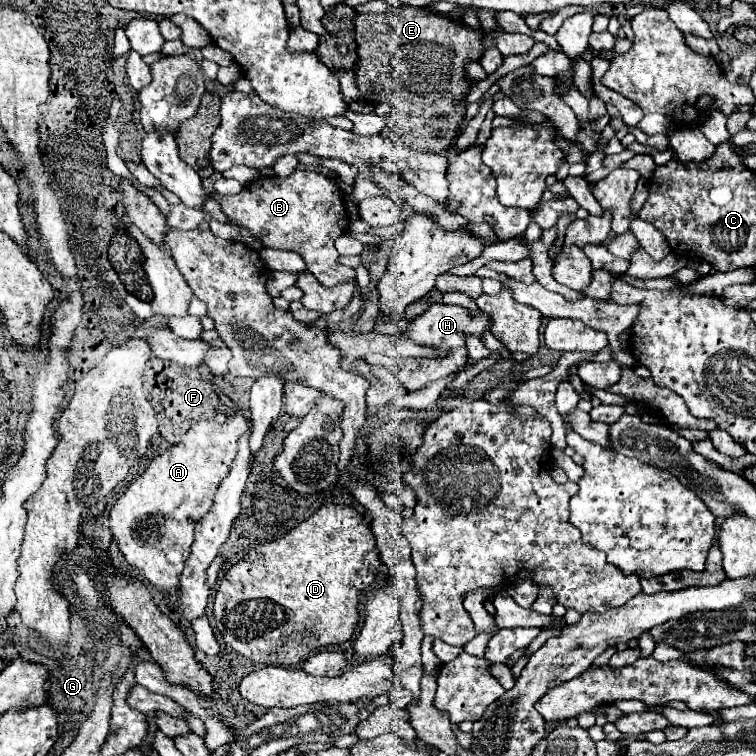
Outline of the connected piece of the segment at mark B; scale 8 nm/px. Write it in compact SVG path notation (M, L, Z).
M294 170L290 176L264 176L244 186L240 194L222 196L212 192L228 220L246 228L266 248L294 250L302 254L308 270L324 284L336 286L356 278L356 270L338 262L340 254L334 248L334 240L348 232L350 220L344 208L344 192L334 180L324 174Z

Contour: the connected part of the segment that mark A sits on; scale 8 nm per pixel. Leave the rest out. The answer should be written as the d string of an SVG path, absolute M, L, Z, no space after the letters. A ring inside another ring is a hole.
M242 412L230 416L226 424L218 424L214 420L196 422L176 446L156 456L152 464L144 470L144 474L136 478L112 506L110 510L112 536L118 540L118 548L124 554L130 568L134 570L134 574L144 578L144 582L148 582L152 588L162 592L180 588L180 576L192 552L190 546L194 540L194 528L198 520L204 516L204 512L208 512L208 508L212 506L212 498L218 492L220 482L228 476L230 464L238 452L238 438L246 432L246 428L248 424Z

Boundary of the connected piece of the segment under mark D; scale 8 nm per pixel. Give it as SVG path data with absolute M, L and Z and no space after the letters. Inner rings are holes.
M326 504L286 536L256 546L242 562L230 566L216 590L216 630L230 648L256 664L296 666L318 648L342 644L354 636L360 622L360 596L372 588L378 568L376 538L358 510L344 504Z

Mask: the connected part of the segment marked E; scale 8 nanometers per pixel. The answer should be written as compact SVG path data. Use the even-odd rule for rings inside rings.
M396 6L388 14L360 14L356 18L356 42L360 60L354 74L362 96L372 104L392 104L392 112L386 114L388 126L382 130L382 134L388 138L400 136L406 144L414 144L416 150L444 152L448 144L458 136L458 124L464 118L464 110L454 106L454 102L470 90L464 64L468 60L480 60L482 34L434 10Z

